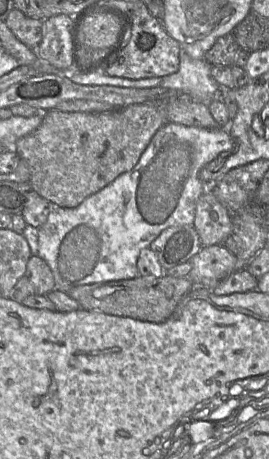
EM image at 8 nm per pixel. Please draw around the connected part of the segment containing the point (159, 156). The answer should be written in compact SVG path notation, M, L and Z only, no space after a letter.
M167 123L153 136L136 166L118 176L113 182L87 197L74 208L53 204L46 222L38 227L38 256L45 260L55 280L55 288L67 293L81 286L139 276L137 260L140 251L166 229L193 226L198 200L208 189L199 177L204 166L234 146L226 128L214 130Z

